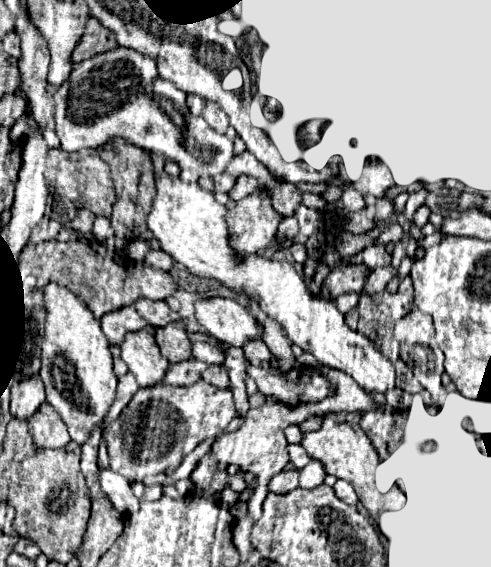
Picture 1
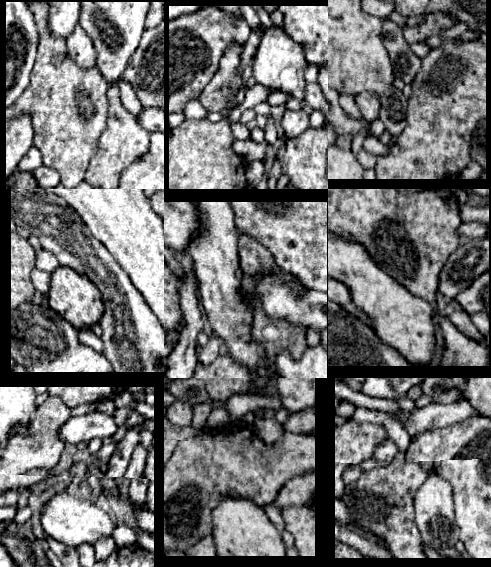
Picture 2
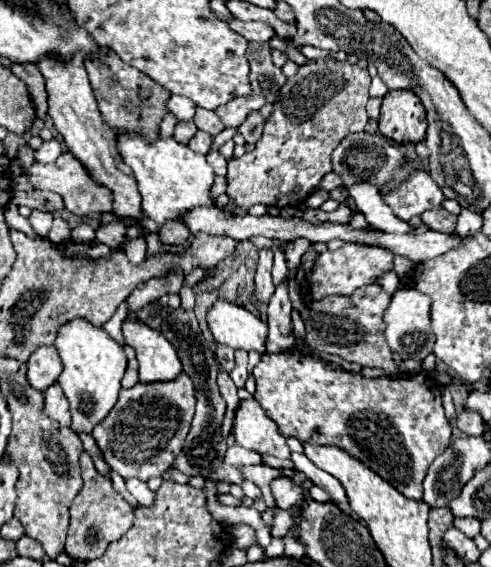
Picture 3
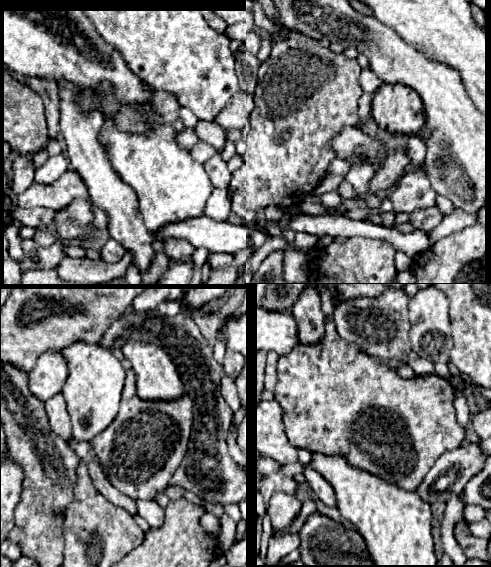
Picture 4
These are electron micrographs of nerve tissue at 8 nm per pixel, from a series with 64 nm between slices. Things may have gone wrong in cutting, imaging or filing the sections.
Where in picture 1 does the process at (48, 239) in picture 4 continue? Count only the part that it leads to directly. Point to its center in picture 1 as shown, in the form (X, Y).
(47, 229)

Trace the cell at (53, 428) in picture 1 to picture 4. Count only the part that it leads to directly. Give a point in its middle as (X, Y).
(60, 418)

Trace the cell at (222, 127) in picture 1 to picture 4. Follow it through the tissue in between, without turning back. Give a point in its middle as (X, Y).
(241, 109)

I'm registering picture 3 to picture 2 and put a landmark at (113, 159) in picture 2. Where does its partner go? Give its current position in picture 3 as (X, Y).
(95, 526)

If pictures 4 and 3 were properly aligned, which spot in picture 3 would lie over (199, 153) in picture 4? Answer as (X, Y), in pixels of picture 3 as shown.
(197, 141)

